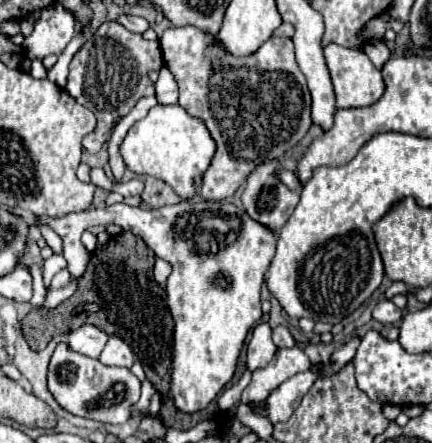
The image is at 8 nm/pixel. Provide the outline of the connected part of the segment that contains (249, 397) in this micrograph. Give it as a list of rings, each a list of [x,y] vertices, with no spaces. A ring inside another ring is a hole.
[[[281,348],[275,352],[275,358],[269,362],[267,368],[255,370],[251,384],[243,390],[241,402],[251,404],[257,400],[265,400],[277,386],[289,380],[297,372],[305,372],[311,368],[307,354],[301,348]]]

